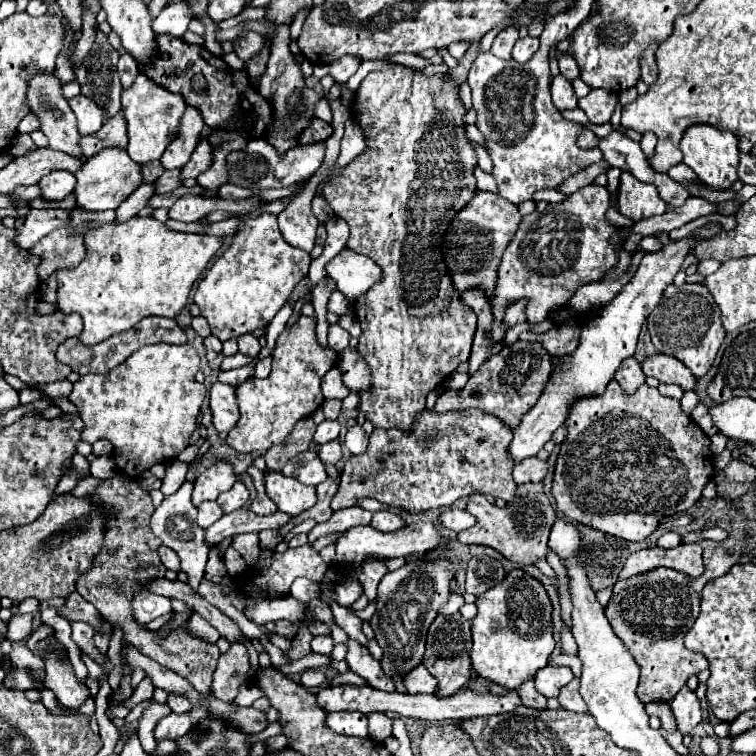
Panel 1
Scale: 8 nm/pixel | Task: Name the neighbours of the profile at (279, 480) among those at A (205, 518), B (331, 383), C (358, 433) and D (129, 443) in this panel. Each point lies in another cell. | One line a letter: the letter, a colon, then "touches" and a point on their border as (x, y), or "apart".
A: apart
B: apart
C: apart
D: apart

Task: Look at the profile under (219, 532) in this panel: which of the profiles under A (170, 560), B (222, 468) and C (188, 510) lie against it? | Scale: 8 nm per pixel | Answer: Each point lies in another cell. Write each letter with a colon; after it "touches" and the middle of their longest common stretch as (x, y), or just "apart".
A: apart
B: apart
C: touches (204, 540)

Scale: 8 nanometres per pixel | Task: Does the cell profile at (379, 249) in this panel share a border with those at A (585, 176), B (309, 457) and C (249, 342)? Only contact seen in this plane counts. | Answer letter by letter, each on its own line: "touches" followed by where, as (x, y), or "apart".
A: apart
B: apart
C: apart

